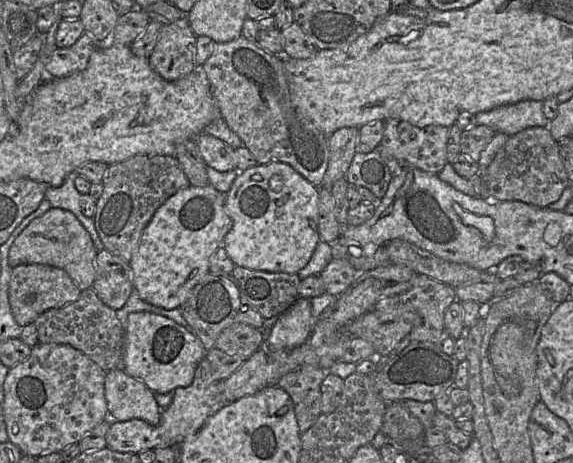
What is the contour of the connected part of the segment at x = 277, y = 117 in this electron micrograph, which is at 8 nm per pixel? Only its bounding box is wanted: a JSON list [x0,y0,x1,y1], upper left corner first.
[202,36,329,187]

